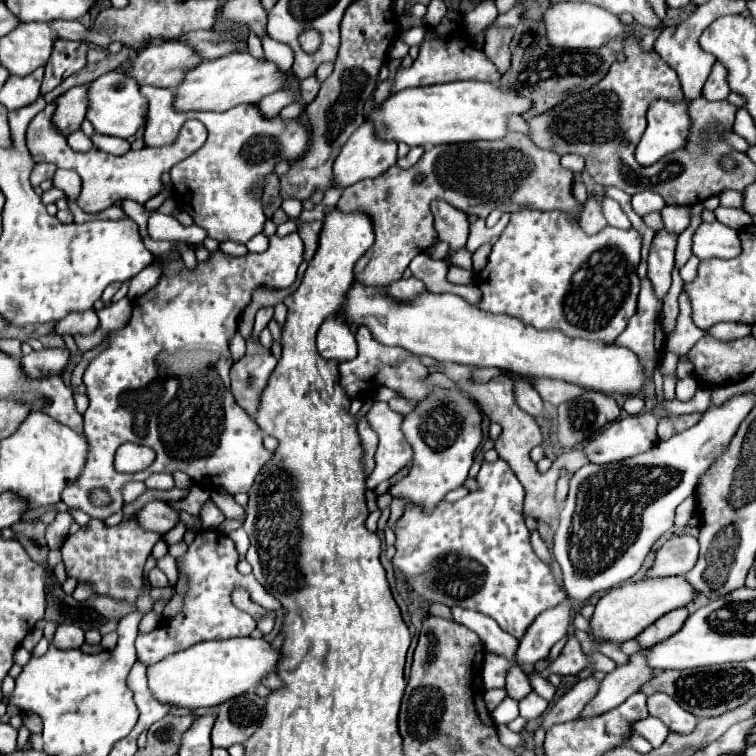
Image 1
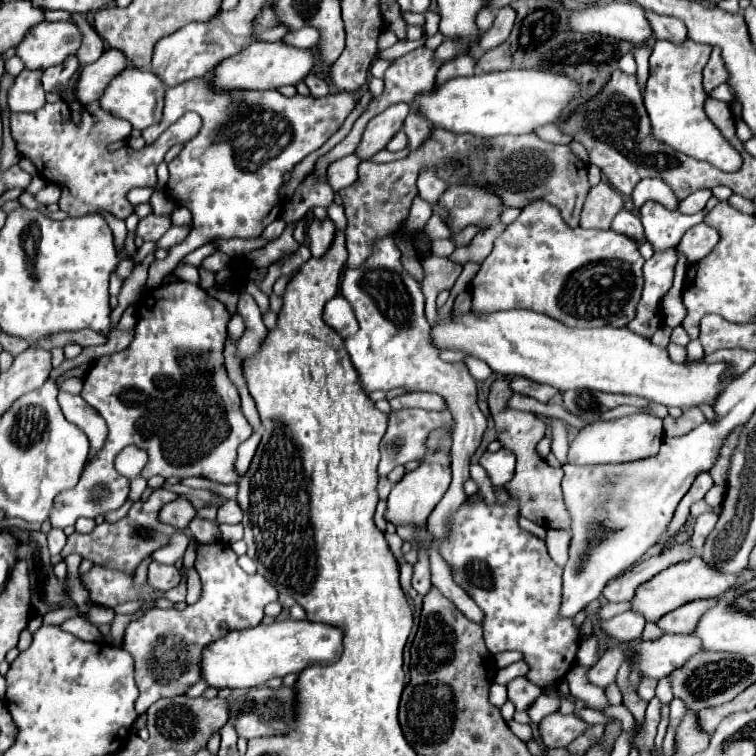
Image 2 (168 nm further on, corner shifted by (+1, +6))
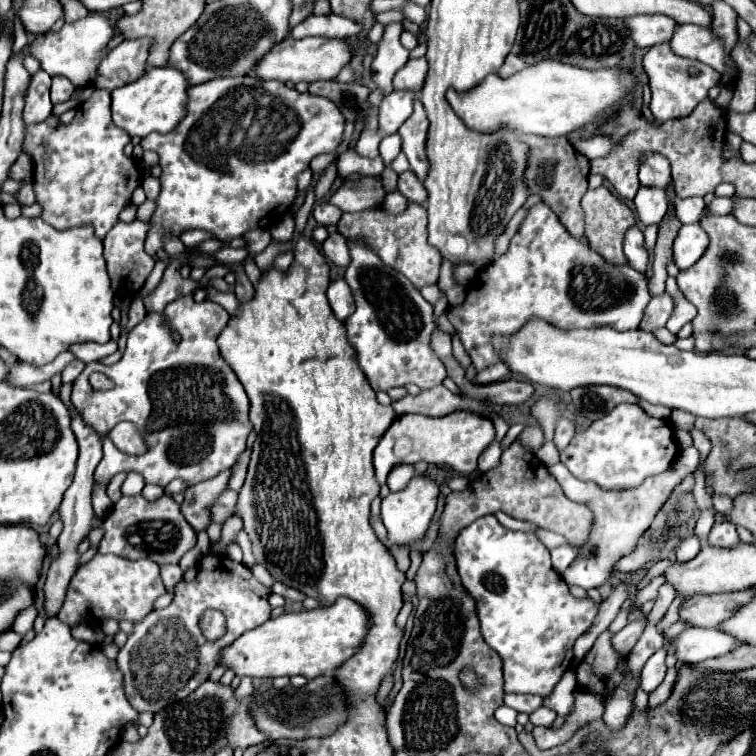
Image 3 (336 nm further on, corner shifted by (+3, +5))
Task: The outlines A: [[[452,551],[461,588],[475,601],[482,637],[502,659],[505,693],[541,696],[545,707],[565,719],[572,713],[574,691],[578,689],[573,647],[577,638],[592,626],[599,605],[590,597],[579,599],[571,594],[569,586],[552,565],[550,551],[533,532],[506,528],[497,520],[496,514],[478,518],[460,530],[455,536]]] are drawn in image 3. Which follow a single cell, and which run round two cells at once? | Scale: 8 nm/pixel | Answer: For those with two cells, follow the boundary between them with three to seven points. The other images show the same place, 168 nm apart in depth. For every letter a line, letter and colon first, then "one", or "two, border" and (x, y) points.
A: two, border (573, 668), (571, 667), (560, 678), (543, 699)

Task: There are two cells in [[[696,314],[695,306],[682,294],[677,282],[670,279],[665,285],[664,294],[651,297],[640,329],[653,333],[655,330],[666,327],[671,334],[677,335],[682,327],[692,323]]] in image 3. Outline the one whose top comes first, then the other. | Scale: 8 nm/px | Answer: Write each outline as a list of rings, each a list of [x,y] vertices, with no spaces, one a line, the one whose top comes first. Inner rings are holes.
[[[674,279],[667,281],[665,291],[673,297],[674,308],[670,318],[666,321],[665,327],[671,334],[677,335],[677,332],[685,325],[692,323],[692,319],[697,314],[697,309],[682,294],[677,282]]]
[[[666,291],[660,296],[651,297],[642,318],[640,329],[653,333],[655,330],[664,328],[674,308],[673,299]]]

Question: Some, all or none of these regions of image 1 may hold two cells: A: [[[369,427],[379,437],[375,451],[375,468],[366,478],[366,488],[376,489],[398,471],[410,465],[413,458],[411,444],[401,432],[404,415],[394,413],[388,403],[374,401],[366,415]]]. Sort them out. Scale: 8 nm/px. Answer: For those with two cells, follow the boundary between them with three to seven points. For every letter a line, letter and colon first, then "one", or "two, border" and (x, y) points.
A: one

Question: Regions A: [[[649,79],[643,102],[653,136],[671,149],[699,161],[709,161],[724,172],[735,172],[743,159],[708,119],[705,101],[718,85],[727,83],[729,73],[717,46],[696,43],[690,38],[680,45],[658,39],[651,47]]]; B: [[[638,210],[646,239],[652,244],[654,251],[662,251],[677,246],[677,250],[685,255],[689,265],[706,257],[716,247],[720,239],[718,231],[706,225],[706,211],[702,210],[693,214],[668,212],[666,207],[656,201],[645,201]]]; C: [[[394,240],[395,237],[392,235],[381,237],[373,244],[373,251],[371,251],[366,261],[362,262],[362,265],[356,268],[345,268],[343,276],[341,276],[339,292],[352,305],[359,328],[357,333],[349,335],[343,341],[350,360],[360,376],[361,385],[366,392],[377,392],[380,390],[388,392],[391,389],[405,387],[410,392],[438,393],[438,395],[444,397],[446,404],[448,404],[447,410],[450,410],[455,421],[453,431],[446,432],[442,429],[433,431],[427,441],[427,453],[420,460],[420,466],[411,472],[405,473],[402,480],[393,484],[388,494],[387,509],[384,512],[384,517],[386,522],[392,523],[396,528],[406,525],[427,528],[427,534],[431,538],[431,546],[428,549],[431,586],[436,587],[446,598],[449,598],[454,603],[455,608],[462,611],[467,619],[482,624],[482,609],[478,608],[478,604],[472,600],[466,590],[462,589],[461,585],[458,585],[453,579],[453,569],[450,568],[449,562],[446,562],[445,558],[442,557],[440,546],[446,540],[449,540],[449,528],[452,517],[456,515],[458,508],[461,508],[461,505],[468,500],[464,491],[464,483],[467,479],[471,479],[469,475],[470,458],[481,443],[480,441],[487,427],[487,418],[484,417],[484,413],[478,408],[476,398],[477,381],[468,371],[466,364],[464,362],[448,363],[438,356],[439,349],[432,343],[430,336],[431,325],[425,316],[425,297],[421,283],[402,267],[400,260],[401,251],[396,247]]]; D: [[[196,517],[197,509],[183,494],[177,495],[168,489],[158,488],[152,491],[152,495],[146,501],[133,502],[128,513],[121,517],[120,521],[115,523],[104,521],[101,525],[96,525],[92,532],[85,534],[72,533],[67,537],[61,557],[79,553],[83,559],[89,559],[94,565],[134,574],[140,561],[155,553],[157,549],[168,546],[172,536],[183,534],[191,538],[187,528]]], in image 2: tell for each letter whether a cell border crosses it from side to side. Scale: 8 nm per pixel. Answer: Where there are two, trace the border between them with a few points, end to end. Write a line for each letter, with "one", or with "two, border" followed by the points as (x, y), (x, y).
A: two, border (713, 46), (710, 56), (702, 69), (702, 86), (708, 94)
B: two, border (704, 222), (694, 224), (681, 237), (677, 246)
C: two, border (451, 432), (449, 449), (450, 482), (427, 516), (426, 526)
D: two, border (179, 496), (169, 501), (159, 511), (158, 517), (163, 522), (186, 529)

